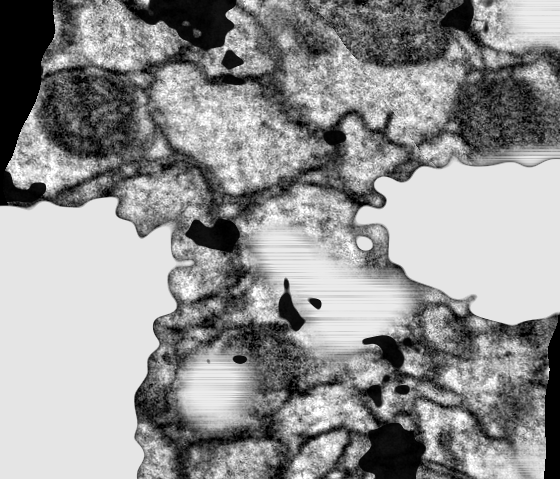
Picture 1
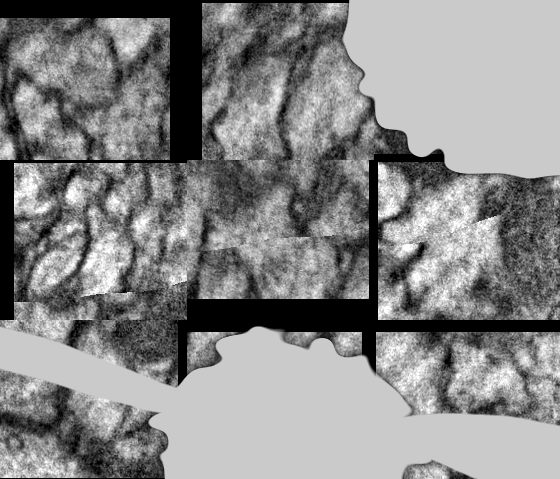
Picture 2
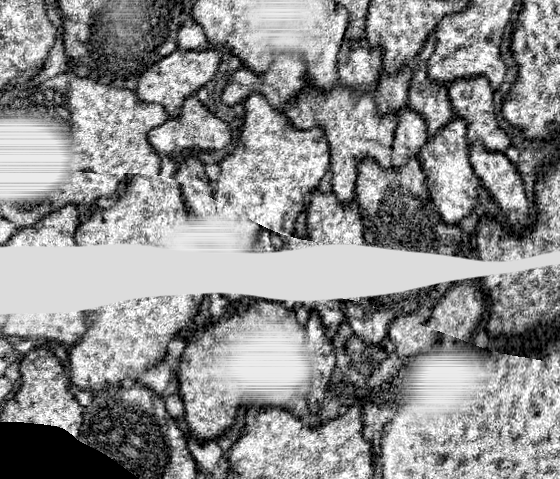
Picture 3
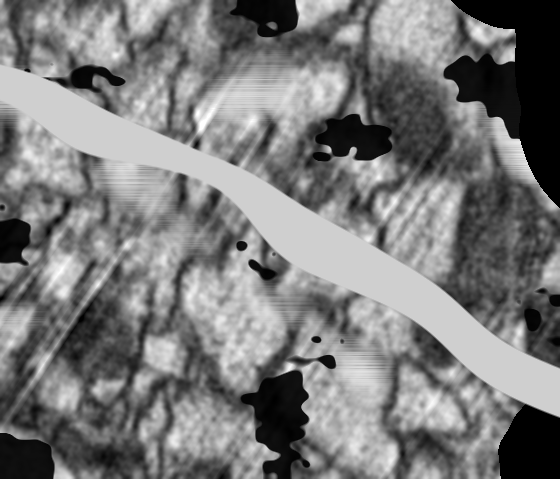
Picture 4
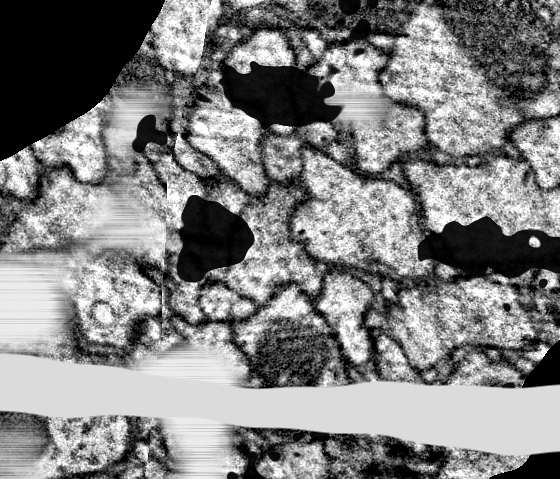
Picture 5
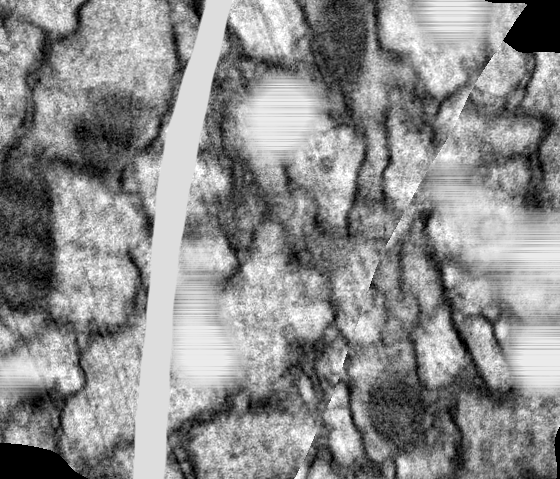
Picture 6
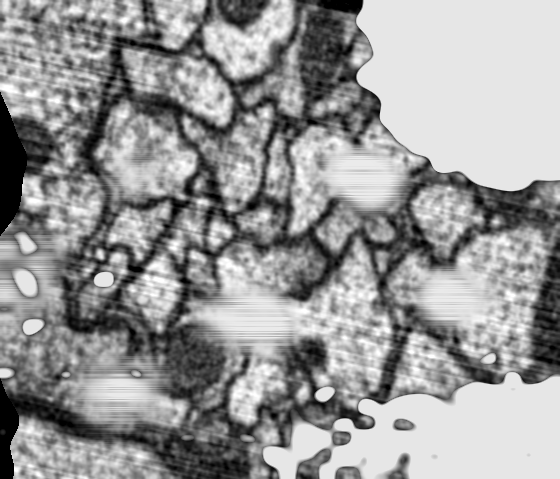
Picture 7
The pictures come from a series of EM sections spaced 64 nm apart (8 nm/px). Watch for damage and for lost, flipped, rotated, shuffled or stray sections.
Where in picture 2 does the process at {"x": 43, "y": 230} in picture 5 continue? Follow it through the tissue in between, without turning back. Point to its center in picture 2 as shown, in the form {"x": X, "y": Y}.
{"x": 79, "y": 66}

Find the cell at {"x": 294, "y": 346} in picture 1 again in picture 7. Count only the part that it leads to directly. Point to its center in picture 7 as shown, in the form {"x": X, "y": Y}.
{"x": 201, "y": 354}

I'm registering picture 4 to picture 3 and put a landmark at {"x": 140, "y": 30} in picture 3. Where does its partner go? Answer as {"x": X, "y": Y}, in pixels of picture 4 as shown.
{"x": 405, "y": 100}

